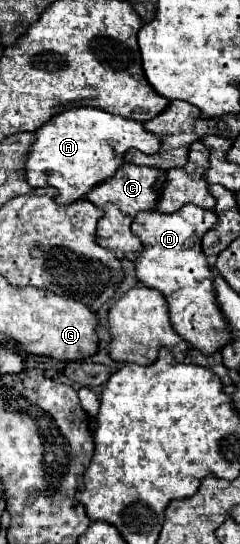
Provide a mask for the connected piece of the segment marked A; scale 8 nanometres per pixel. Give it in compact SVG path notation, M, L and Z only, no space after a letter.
M71 107L53 115L35 131L35 141L25 157L25 181L31 187L51 185L57 189L57 203L71 203L85 197L97 183L109 179L123 163L127 149L157 153L159 139L133 119L123 119L95 107Z

